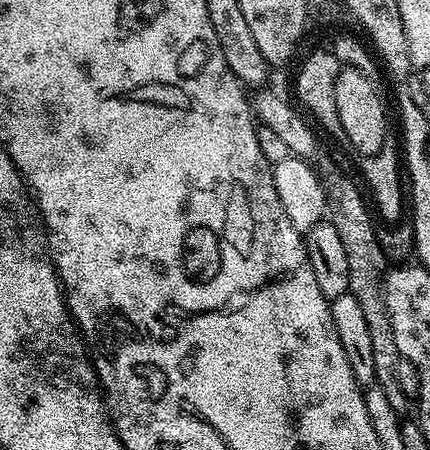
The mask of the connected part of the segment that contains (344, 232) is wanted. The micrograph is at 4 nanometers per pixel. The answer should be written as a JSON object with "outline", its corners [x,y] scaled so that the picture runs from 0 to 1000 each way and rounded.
{"outline":[[[737,313],[728,322],[726,342],[702,349],[705,358],[723,371],[742,396],[742,409],[758,436],[760,462],[756,467],[760,487],[777,498],[777,507],[793,527],[795,544],[805,553],[805,578],[812,589],[814,631],[809,647],[830,667],[849,696],[851,724],[858,729],[860,764],[867,767],[872,851],[888,862],[888,871],[905,884],[905,896],[916,916],[933,924],[947,922],[953,889],[928,860],[923,818],[930,807],[930,784],[916,753],[916,733],[909,727],[905,693],[895,684],[891,658],[891,600],[895,584],[893,564],[874,529],[872,491],[863,469],[853,467],[842,436],[823,409],[777,360],[774,351],[753,333],[753,324]]]}

